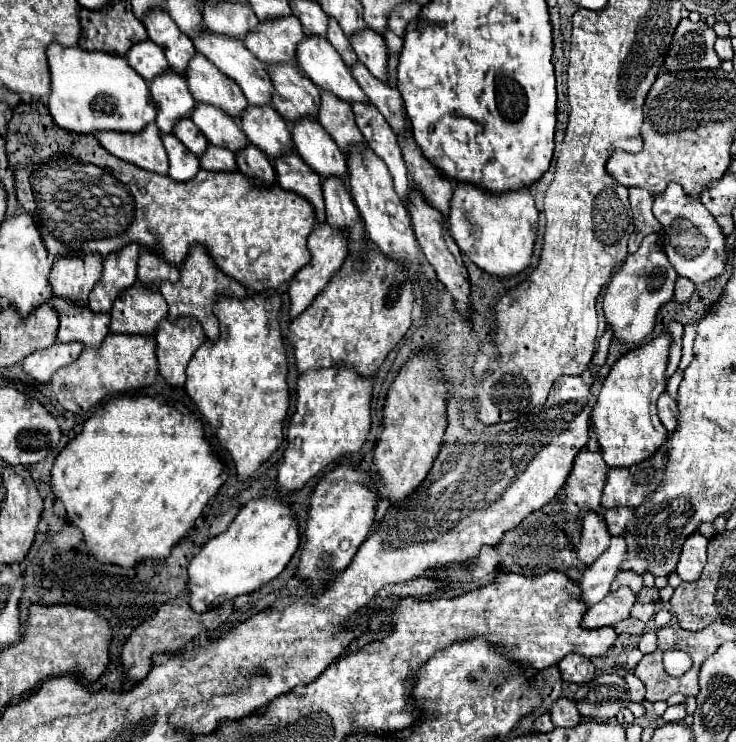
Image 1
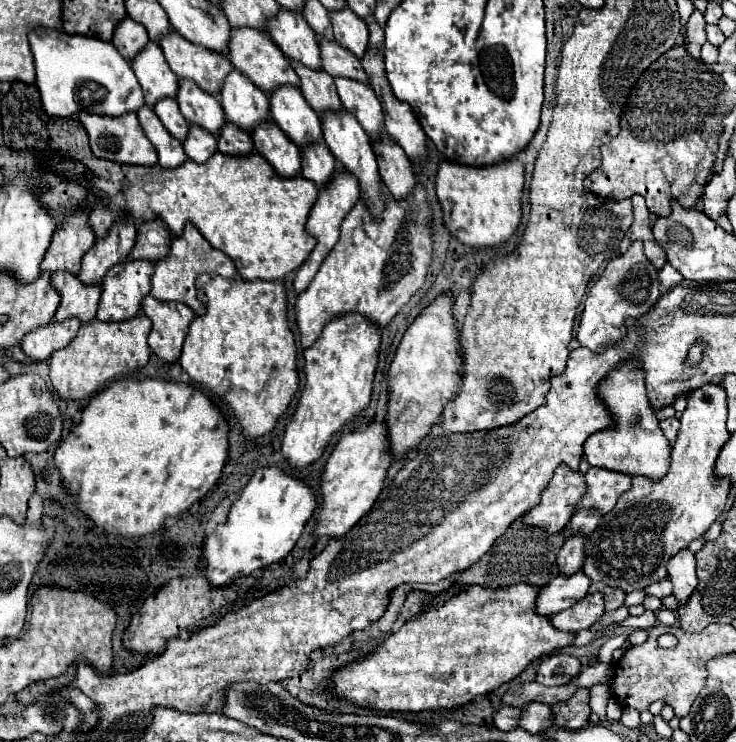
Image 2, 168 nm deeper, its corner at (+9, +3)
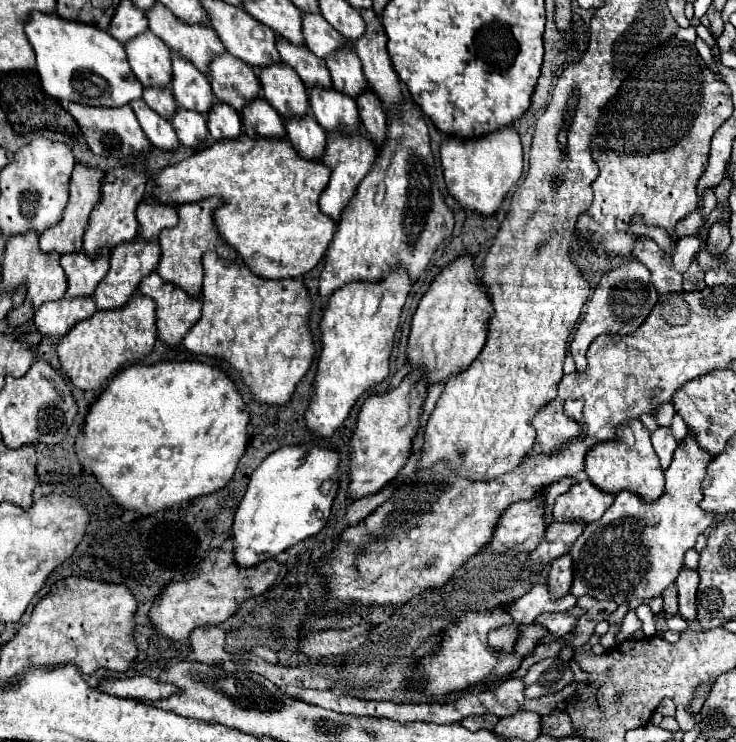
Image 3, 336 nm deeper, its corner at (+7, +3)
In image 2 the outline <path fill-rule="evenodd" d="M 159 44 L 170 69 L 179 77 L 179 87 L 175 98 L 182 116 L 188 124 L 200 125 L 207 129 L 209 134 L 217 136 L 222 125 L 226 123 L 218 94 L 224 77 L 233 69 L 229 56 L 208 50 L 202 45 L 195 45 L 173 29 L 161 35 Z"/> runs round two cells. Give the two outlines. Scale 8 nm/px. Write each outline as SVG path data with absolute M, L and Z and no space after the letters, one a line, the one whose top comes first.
M173 29L161 35L159 44L172 72L193 79L207 93L218 95L224 77L233 69L227 54L195 45Z
M179 78L175 98L188 124L200 125L214 136L219 134L226 117L218 95L203 91L193 79Z

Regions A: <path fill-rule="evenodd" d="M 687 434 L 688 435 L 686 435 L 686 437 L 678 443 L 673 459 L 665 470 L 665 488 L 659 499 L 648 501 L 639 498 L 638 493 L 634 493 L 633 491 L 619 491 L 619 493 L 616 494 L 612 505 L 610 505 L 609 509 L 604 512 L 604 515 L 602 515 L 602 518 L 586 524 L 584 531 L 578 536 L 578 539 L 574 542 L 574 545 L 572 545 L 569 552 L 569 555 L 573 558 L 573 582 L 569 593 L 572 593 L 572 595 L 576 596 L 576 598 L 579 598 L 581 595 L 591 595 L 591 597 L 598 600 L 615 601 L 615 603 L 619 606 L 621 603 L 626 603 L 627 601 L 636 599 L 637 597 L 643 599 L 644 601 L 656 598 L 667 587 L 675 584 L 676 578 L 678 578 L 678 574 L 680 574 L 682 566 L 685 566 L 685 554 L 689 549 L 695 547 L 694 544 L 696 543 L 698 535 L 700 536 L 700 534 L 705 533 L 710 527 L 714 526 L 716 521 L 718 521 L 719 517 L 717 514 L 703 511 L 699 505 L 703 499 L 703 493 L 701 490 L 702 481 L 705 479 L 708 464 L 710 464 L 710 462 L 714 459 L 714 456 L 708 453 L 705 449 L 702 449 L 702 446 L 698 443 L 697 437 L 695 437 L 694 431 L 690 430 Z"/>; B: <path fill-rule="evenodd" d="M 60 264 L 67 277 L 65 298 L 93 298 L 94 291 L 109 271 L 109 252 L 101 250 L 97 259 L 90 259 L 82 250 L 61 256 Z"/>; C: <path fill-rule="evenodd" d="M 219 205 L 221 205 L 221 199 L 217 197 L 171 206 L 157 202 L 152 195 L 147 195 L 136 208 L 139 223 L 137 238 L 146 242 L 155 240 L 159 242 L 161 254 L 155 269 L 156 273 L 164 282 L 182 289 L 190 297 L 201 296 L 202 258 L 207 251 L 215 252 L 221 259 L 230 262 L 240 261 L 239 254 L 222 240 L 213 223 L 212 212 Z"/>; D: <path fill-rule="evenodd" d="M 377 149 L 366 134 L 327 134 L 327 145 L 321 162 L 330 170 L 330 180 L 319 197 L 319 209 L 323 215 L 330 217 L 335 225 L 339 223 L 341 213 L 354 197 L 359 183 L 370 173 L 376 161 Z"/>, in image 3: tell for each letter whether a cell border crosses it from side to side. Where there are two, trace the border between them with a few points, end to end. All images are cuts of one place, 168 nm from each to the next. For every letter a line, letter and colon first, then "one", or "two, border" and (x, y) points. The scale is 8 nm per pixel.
A: one
B: one
C: two, border (175, 206), (177, 223), (165, 228), (158, 235), (158, 240)
D: one

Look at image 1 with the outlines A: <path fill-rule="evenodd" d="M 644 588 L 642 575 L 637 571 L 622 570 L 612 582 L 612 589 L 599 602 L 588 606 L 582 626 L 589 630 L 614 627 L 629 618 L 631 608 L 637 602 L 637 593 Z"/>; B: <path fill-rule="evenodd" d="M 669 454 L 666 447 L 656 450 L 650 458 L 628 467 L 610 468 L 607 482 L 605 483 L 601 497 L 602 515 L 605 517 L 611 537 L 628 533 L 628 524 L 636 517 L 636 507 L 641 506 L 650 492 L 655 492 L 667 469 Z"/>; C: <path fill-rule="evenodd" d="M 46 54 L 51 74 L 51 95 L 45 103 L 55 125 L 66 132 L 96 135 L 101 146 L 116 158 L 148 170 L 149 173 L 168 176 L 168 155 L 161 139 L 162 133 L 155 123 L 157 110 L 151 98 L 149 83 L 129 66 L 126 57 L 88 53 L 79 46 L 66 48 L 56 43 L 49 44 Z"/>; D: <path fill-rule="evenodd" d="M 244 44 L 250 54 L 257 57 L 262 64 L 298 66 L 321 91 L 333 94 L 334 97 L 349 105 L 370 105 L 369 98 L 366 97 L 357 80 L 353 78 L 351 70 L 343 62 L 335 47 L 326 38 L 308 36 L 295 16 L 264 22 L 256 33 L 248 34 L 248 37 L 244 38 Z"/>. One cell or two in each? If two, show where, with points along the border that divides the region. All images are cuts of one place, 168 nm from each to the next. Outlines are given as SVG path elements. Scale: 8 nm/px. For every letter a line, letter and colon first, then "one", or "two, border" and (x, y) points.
A: two, border (611, 590), (615, 590), (620, 585), (628, 585), (636, 593)
B: two, border (635, 508), (616, 506), (603, 510)
C: two, border (154, 123), (149, 123), (139, 133), (107, 130), (95, 134)
D: two, border (308, 36), (299, 43), (296, 53), (298, 65)

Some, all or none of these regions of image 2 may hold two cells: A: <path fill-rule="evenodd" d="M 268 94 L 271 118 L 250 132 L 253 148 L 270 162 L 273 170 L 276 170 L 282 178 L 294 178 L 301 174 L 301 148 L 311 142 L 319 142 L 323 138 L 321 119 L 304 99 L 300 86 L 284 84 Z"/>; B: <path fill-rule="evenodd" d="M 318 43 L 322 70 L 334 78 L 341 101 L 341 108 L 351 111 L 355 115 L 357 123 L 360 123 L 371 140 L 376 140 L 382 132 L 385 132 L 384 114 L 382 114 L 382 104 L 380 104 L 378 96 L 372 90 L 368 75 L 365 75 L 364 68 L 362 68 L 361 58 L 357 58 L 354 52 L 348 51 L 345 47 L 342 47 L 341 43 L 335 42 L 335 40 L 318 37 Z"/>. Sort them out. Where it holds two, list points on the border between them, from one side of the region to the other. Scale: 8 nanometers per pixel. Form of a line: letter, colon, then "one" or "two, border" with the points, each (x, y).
A: two, border (270, 118), (284, 133), (300, 148)
B: two, border (334, 78), (336, 76), (346, 76), (368, 84)

